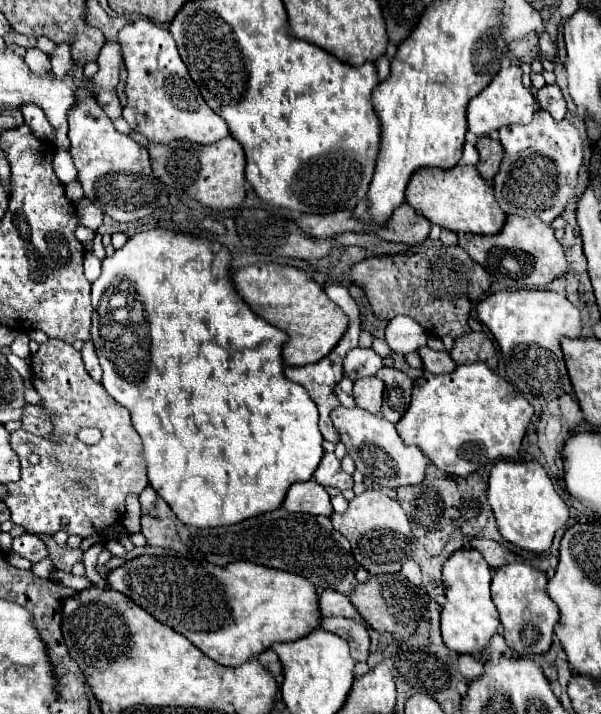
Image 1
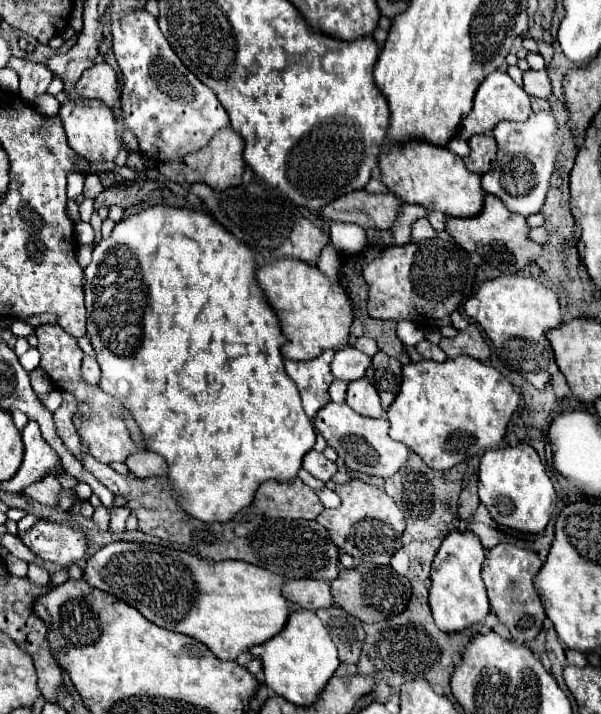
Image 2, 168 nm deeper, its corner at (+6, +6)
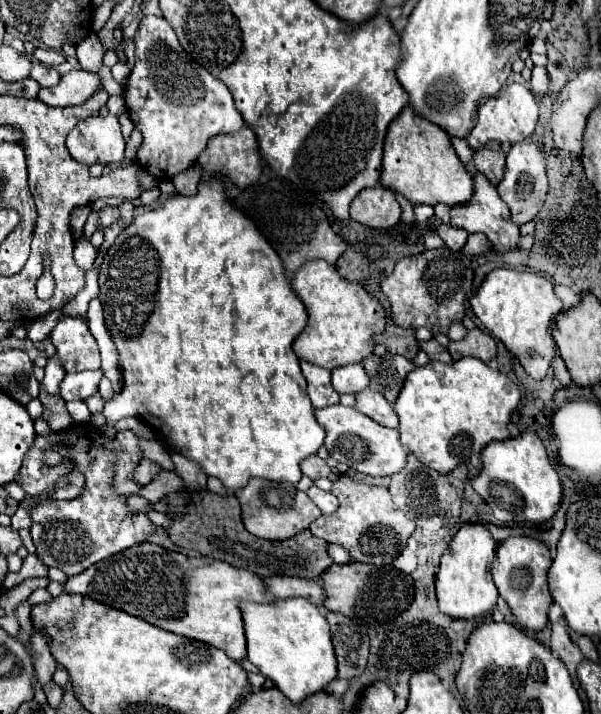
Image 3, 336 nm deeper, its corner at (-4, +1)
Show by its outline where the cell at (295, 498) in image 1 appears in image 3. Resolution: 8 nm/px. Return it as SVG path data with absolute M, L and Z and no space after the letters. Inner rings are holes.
M250 481L242 491L236 493L242 505L242 521L246 529L262 539L284 539L292 533L306 529L322 511L312 503L312 499L296 489L292 483L268 483L268 481Z

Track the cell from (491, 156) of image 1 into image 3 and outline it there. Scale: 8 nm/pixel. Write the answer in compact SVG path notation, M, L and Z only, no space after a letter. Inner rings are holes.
M488 141L482 149L474 153L474 165L482 175L486 175L492 185L498 185L506 169L506 151L500 143Z

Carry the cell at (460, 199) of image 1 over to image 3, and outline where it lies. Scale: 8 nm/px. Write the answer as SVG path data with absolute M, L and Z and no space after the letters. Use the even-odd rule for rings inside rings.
M410 107L402 109L402 113L390 123L390 129L388 129L388 135L384 141L380 183L392 191L402 193L414 205L432 205L434 207L438 203L444 203L448 207L454 207L454 205L466 205L474 195L474 177L470 175L466 165L458 159L458 155L450 143L450 137L446 133L442 133L442 129L438 129L438 125L412 113Z

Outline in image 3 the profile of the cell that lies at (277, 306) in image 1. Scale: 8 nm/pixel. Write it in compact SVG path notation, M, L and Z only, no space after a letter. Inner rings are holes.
M308 261L294 273L290 285L308 311L308 323L292 345L298 359L318 367L336 369L348 363L360 363L372 353L372 335L382 333L386 325L384 307L358 283L342 279L336 267L326 261Z

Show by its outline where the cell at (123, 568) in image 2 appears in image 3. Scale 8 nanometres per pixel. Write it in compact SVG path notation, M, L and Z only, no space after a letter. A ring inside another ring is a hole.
M138 543L118 555L112 555L80 575L68 577L68 593L88 595L110 607L136 615L164 631L198 639L222 649L230 659L246 659L246 637L240 603L274 603L266 583L246 569L234 569L224 561L208 557L186 557L154 543Z

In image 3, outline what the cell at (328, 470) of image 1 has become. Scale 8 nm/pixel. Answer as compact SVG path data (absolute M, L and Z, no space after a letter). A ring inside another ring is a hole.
M312 455L312 457L304 459L300 467L302 467L302 473L304 473L304 475L308 475L310 479L328 477L328 475L330 475L330 471L332 471L332 469L326 465L326 461L324 461L324 459L320 459L318 455Z

